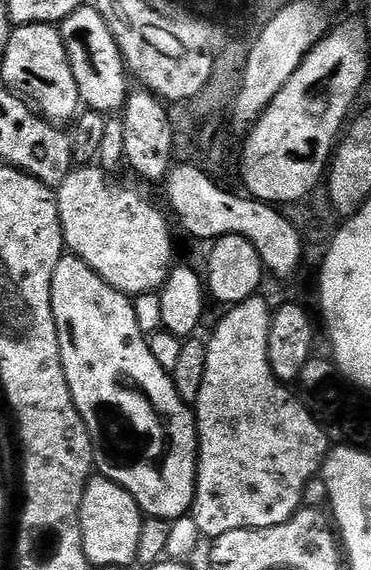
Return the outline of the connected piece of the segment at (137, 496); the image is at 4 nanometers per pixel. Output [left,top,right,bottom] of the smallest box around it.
[51,254,199,521]

